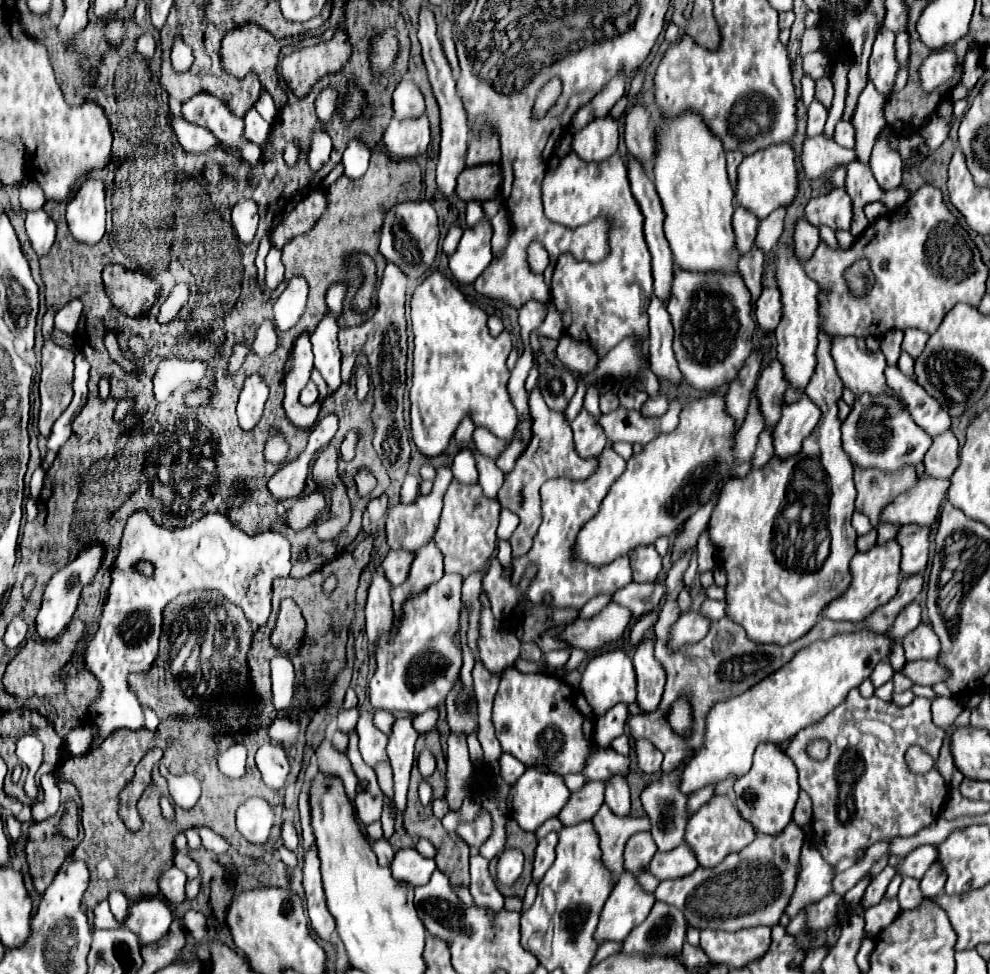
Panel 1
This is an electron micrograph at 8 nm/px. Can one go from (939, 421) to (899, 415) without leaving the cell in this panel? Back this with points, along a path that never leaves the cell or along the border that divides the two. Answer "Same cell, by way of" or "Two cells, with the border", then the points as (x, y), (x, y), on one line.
Two cells, with the border (899, 397), (908, 406), (913, 422), (915, 422), (915, 424), (917, 424), (917, 426), (919, 426), (921, 430), (924, 430), (932, 439)

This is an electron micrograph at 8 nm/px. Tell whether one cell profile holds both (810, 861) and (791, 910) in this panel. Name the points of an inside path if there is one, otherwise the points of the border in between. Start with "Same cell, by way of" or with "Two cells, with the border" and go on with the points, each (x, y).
Same cell, by way of (811, 885)

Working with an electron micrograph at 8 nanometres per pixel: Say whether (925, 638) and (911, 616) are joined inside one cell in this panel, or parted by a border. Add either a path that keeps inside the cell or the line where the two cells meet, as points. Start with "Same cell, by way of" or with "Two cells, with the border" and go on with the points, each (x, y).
Two cells, with the border (902, 641), (902, 639), (907, 634), (909, 634), (909, 632), (915, 630), (915, 628), (922, 621)

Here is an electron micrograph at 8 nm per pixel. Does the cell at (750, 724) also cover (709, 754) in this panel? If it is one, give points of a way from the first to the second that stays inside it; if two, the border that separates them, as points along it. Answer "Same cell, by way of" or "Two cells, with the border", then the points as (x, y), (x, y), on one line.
Same cell, by way of (728, 747)

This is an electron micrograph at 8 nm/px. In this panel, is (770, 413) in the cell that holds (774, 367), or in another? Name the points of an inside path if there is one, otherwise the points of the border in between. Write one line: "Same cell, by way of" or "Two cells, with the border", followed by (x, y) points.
Same cell, by way of (770, 390)

